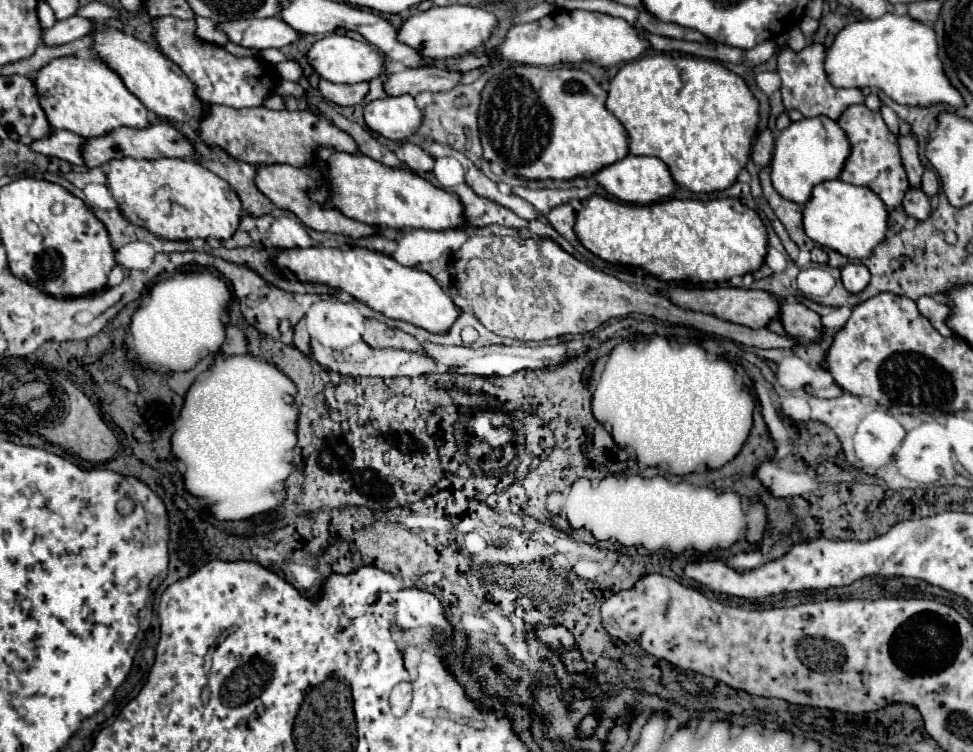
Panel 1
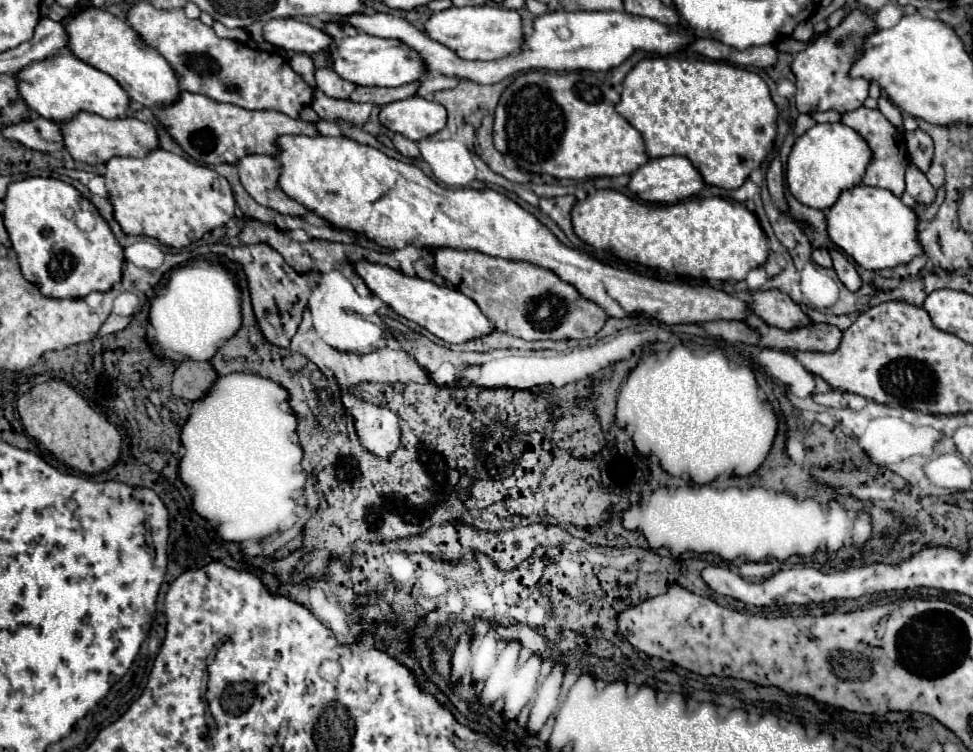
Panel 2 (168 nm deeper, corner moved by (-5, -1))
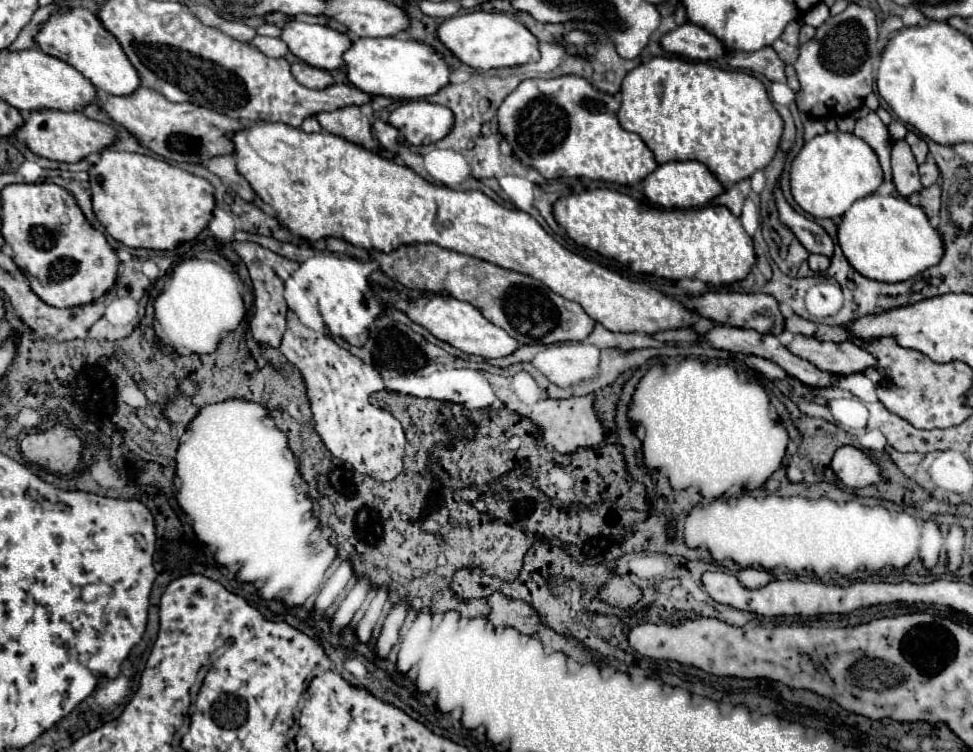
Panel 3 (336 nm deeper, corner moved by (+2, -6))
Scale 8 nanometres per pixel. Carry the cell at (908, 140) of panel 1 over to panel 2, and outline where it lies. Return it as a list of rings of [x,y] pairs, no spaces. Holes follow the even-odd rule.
[[[918,129],[912,133],[904,133],[904,139],[906,139],[906,147],[908,147],[908,153],[914,165],[926,173],[932,163],[932,155],[934,155],[934,145],[932,145],[930,135]]]

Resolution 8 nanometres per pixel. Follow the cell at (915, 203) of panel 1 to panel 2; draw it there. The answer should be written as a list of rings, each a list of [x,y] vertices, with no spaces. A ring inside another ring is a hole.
[[[908,161],[906,169],[906,191],[922,205],[932,203],[936,197],[936,189],[930,185],[926,175],[912,161]]]

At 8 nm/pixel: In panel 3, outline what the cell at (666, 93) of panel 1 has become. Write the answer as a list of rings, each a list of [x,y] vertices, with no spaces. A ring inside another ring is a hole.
[[[673,56],[651,58],[623,78],[621,96],[621,108],[617,112],[619,124],[641,136],[647,148],[655,154],[657,164],[697,160],[705,164],[721,184],[735,184],[749,178],[755,170],[763,170],[773,160],[783,132],[783,120],[775,112],[761,80],[747,72],[723,70],[707,62],[691,62]]]

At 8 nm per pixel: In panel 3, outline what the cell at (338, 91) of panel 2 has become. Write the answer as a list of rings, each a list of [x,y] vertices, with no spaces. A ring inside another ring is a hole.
[[[295,62],[291,64],[291,72],[295,76],[295,80],[307,88],[313,88],[313,90],[323,90],[327,86],[333,86],[335,80],[333,76],[327,72],[327,70],[321,70],[321,68],[313,68],[305,62]]]

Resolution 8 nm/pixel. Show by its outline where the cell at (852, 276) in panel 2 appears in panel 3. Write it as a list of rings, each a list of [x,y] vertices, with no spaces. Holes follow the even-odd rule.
[[[779,186],[777,190],[773,190],[773,196],[777,198],[777,212],[781,214],[781,222],[785,222],[789,230],[793,230],[795,238],[805,246],[805,250],[809,250],[811,254],[823,254],[831,258],[834,252],[834,242],[827,236],[827,232],[815,220],[809,220],[807,216],[795,212],[783,198],[783,192]]]

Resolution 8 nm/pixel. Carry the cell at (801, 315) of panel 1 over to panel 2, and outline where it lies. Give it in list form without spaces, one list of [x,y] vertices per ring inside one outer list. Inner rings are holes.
[[[752,291],[752,299],[748,301],[748,311],[758,315],[766,325],[778,329],[796,329],[810,325],[808,315],[782,291]]]

